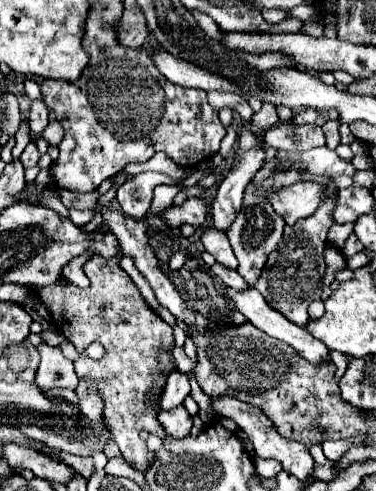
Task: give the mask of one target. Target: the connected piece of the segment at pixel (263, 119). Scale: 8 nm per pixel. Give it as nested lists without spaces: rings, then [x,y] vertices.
[[[262,105],[262,109],[258,113],[252,115],[252,121],[250,121],[252,127],[260,129],[260,131],[266,131],[274,125],[278,125],[278,115],[276,115],[276,105]]]

